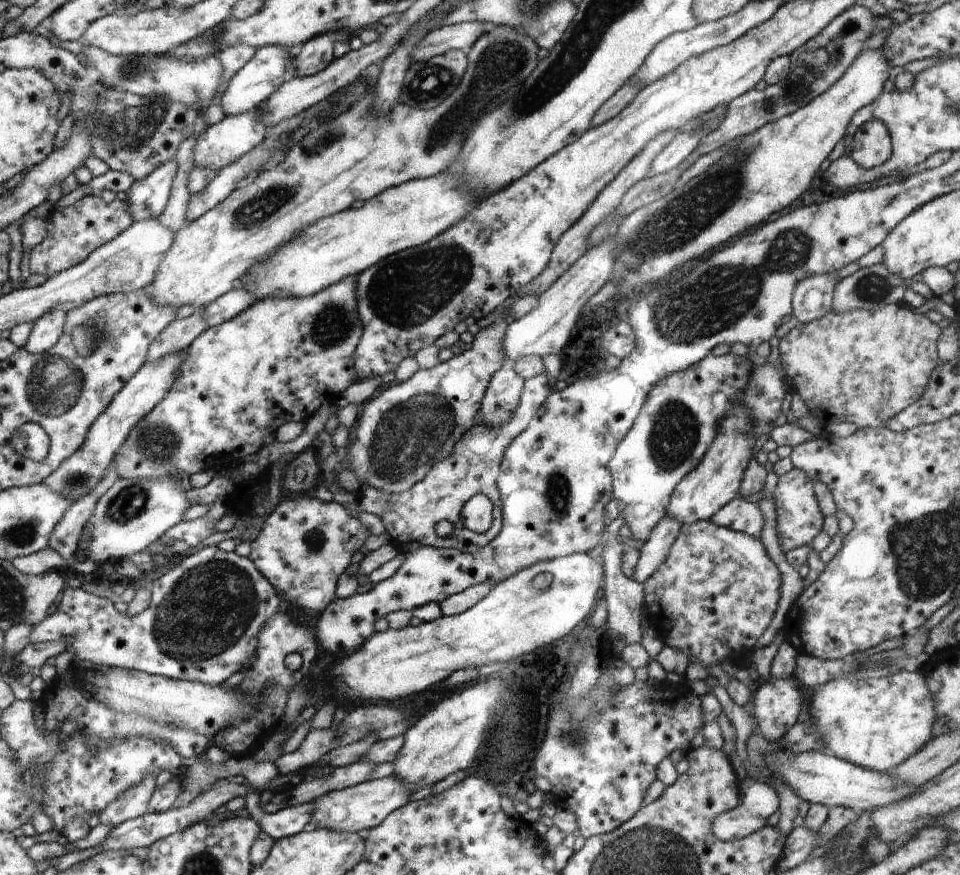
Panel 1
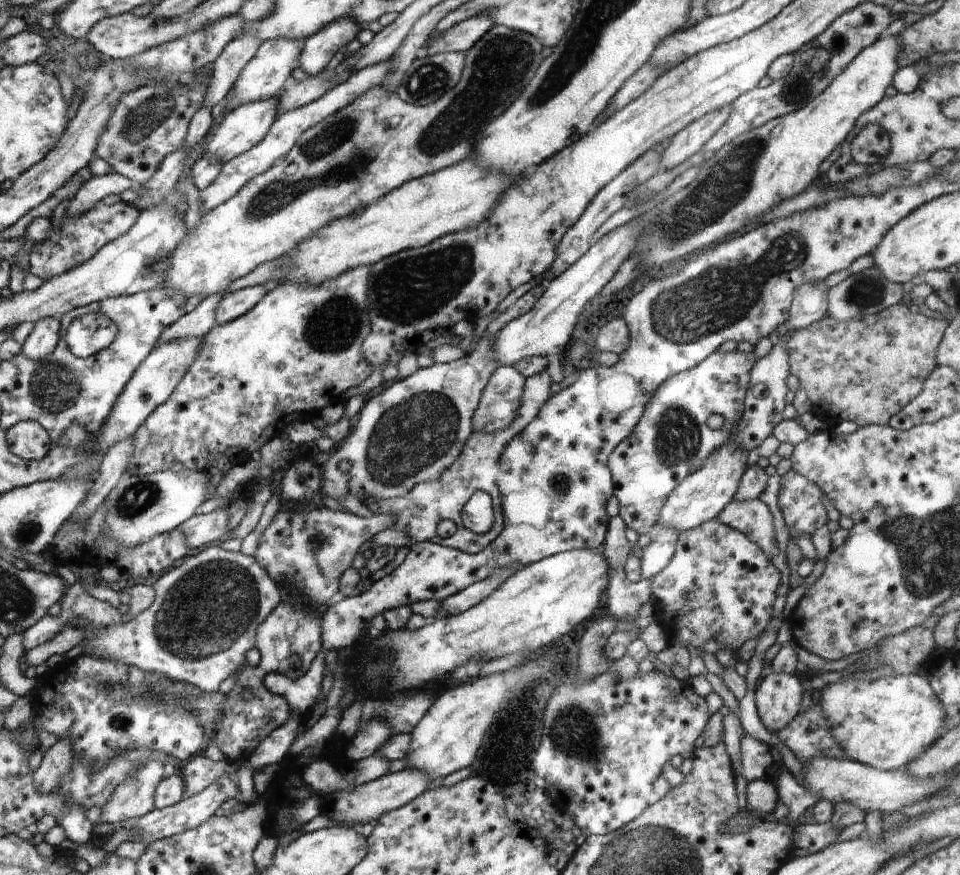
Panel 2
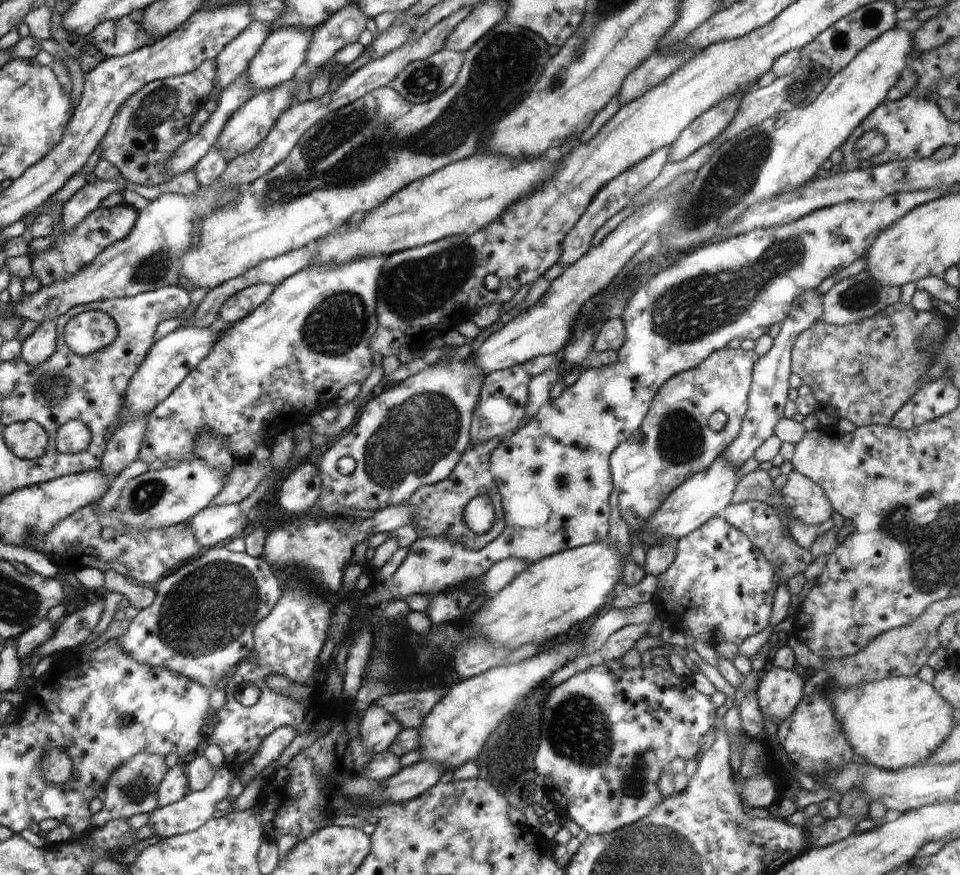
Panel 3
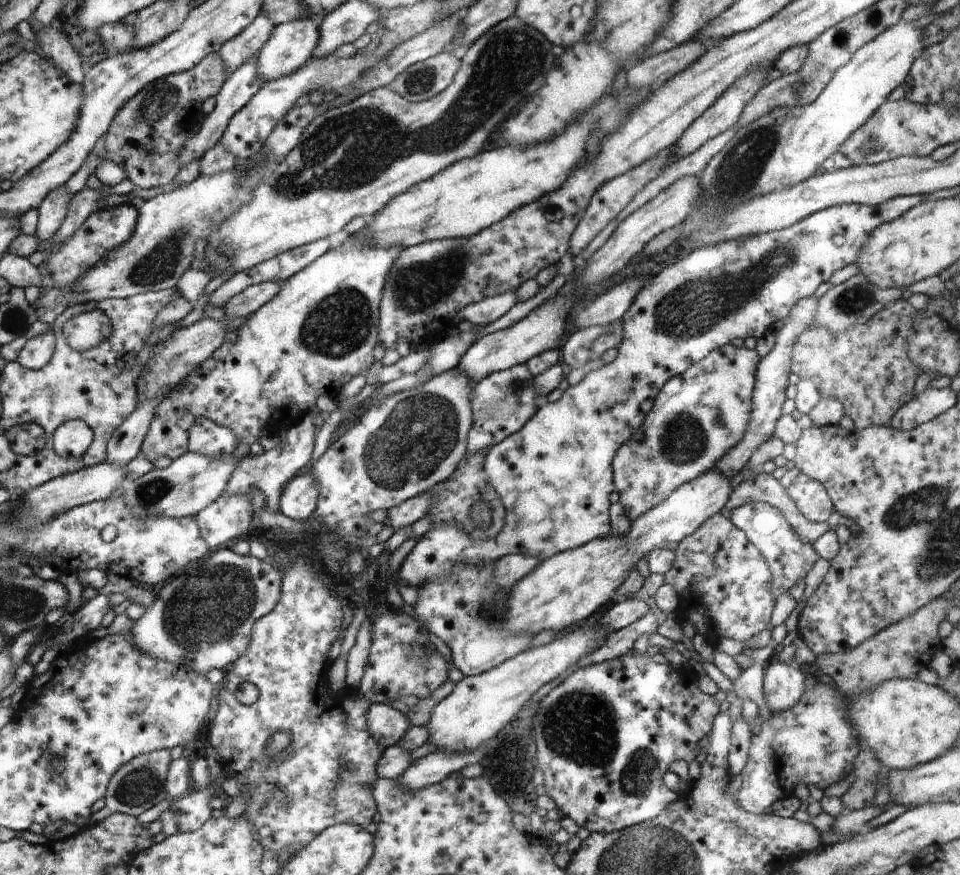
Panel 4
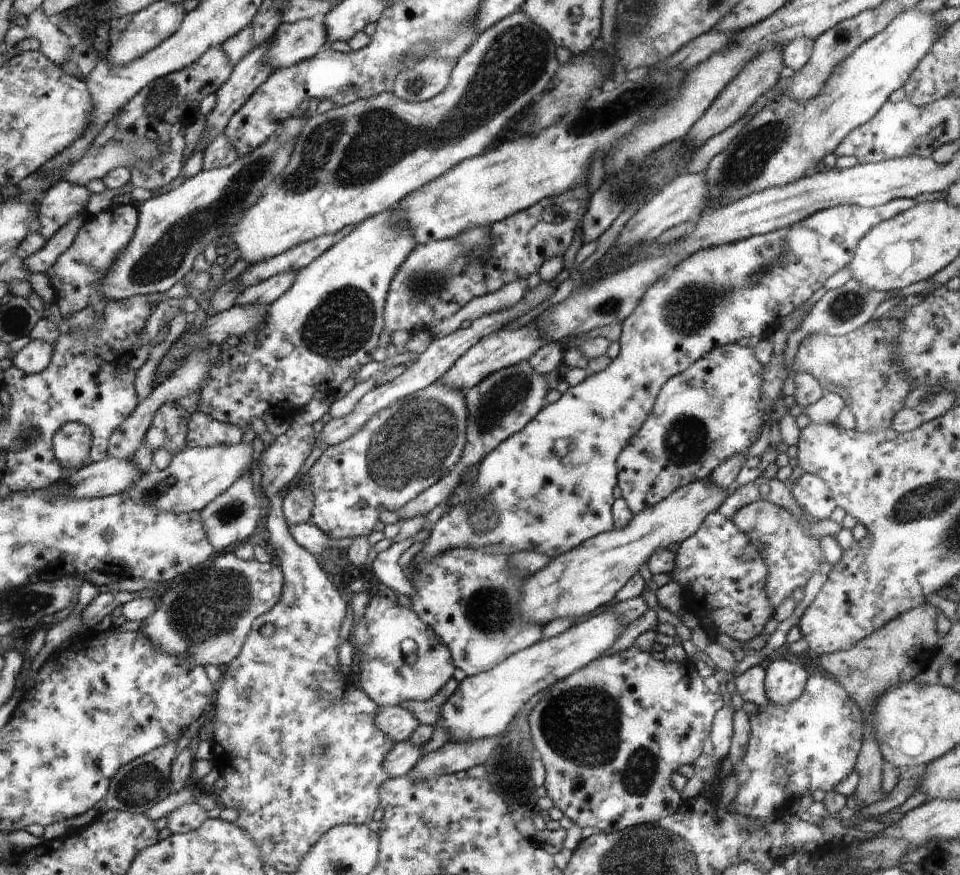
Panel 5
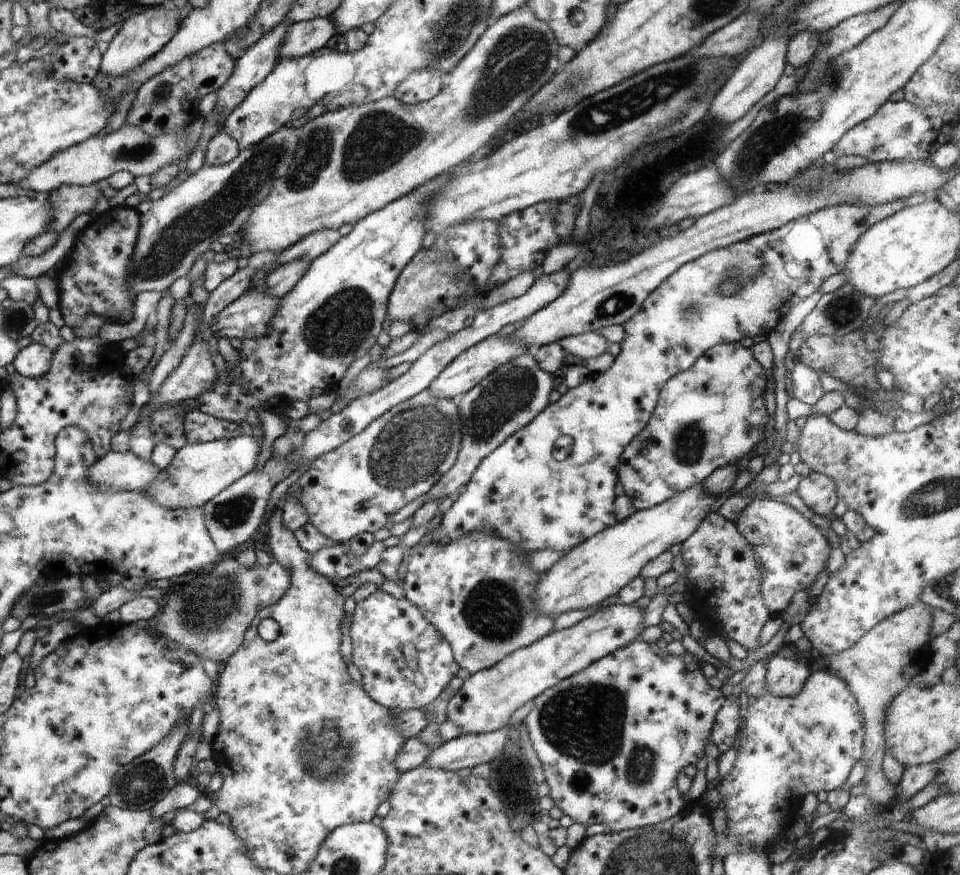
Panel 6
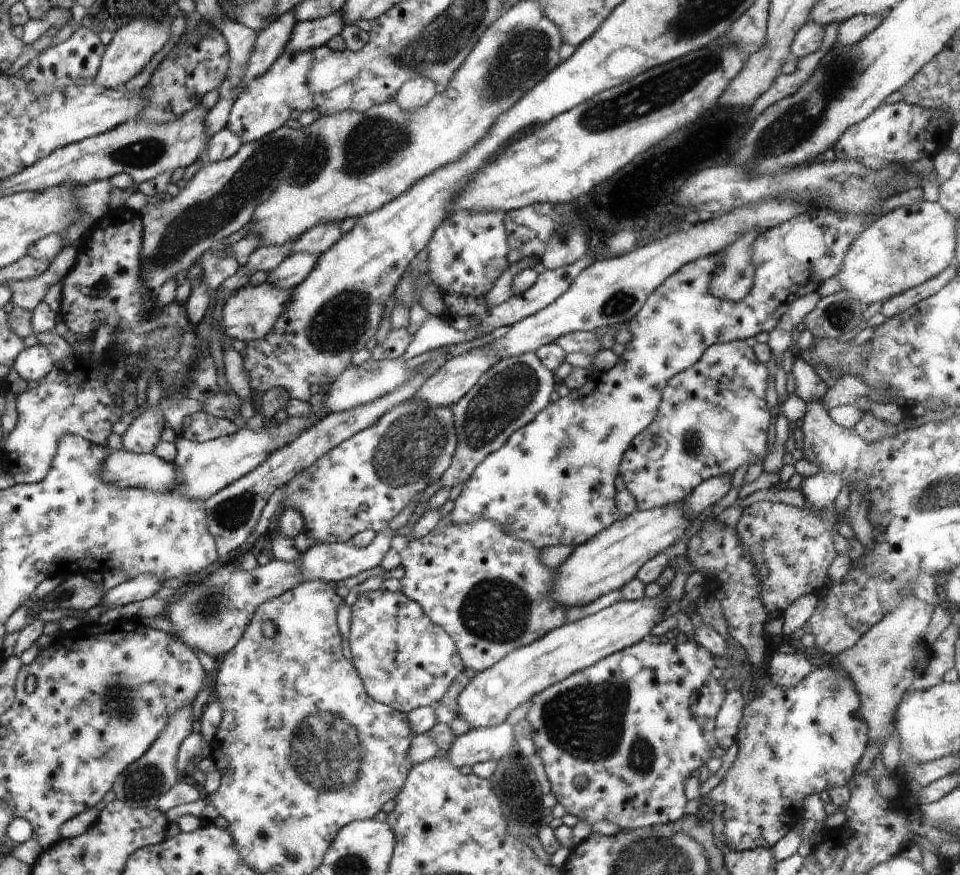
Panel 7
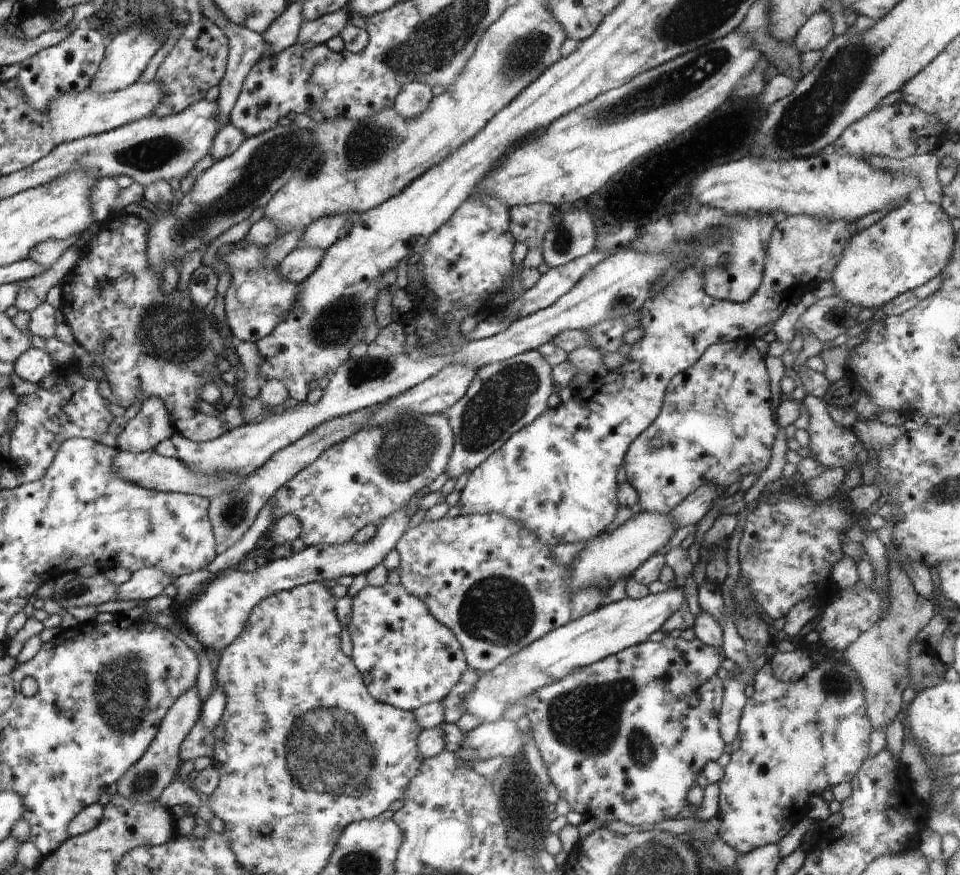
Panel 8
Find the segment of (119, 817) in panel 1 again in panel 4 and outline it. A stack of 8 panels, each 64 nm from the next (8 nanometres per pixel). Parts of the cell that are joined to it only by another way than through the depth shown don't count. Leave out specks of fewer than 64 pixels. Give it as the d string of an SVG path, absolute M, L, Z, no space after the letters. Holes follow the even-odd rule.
M157 750L138 755L129 763L126 763L110 779L109 792L106 792L104 802L105 806L90 816L91 824L100 824L100 822L116 813L126 813L137 817L145 810L162 802L164 800L164 782L171 761L170 750Z

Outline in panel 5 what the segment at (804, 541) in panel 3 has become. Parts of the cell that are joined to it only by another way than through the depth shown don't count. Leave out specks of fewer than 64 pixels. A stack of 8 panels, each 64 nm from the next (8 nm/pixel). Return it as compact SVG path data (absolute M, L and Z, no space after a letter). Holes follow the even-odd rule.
M764 475L736 489L732 495L726 497L724 504L722 504L717 511L732 521L733 516L736 516L736 512L738 512L740 508L744 508L747 504L757 500L768 501L776 504L776 506L780 506L780 508L784 508L784 510L790 512L814 538L820 539L826 535L836 537L838 532L843 528L841 523L836 523L830 519L814 523L808 522L804 517L805 514L803 514L800 505L792 496L791 486L786 486L785 483L776 477L770 479Z

